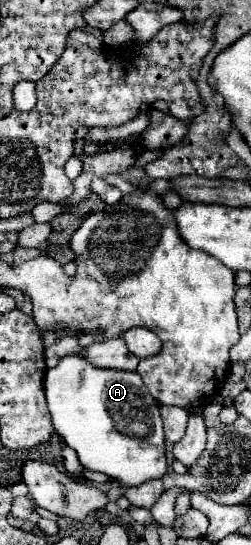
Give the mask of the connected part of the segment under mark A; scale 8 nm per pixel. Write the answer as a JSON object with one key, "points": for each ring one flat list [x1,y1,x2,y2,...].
{"points":[[73,353,65,355,57,363,57,367,45,373,43,389,55,431,63,437,67,447,71,447,77,453,79,463,85,469,105,473,125,487,137,487,145,481,161,479,165,475,167,461,165,461,165,439,163,439,163,423,159,417,159,403,151,397,137,371,101,369,85,361,83,355]]}

